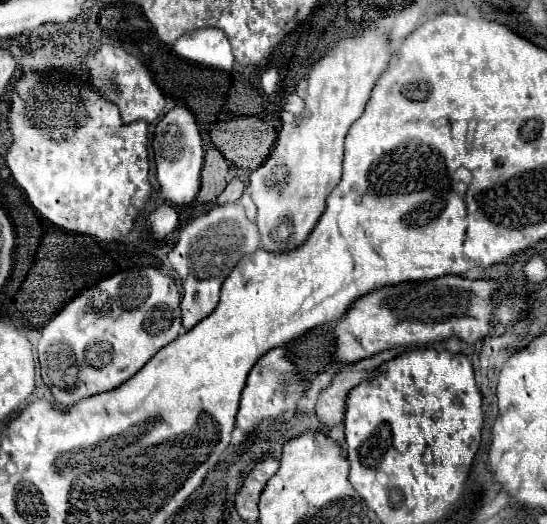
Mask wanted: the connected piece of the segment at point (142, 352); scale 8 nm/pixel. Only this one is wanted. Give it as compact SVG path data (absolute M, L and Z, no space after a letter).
M132 268L72 300L42 330L38 356L44 384L62 406L118 388L182 332L176 282L156 268Z

